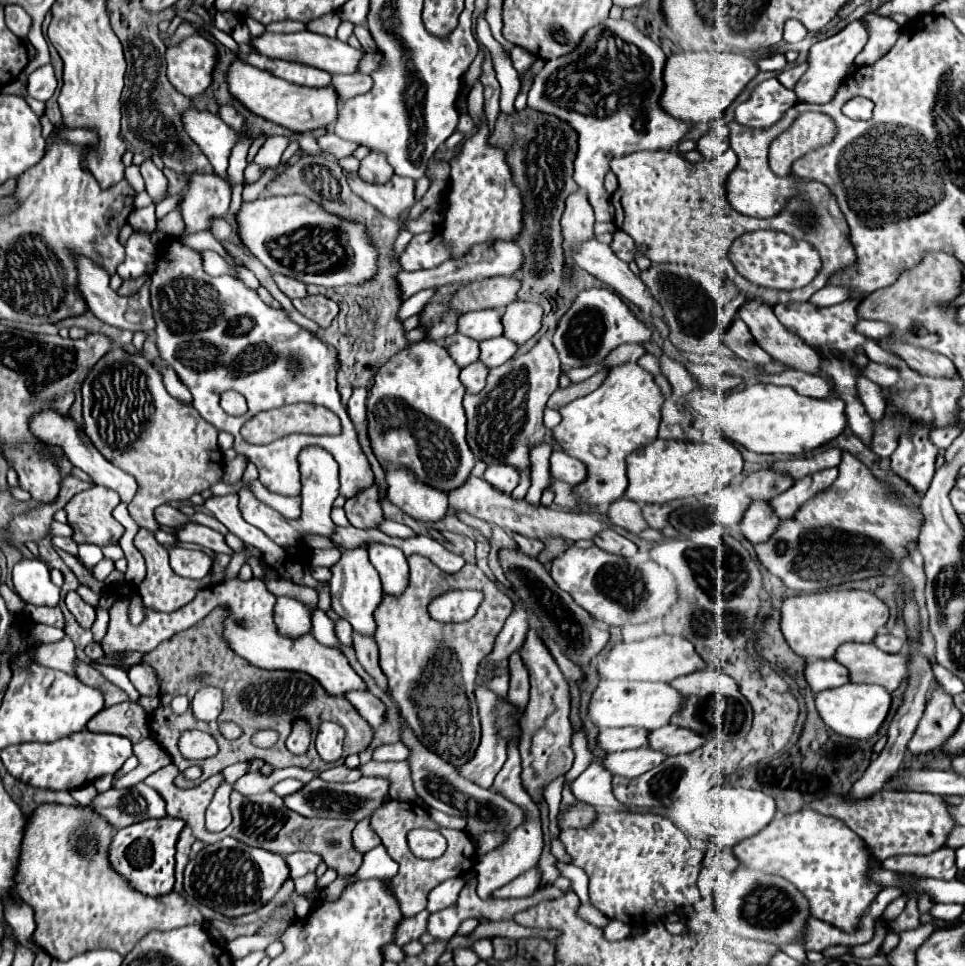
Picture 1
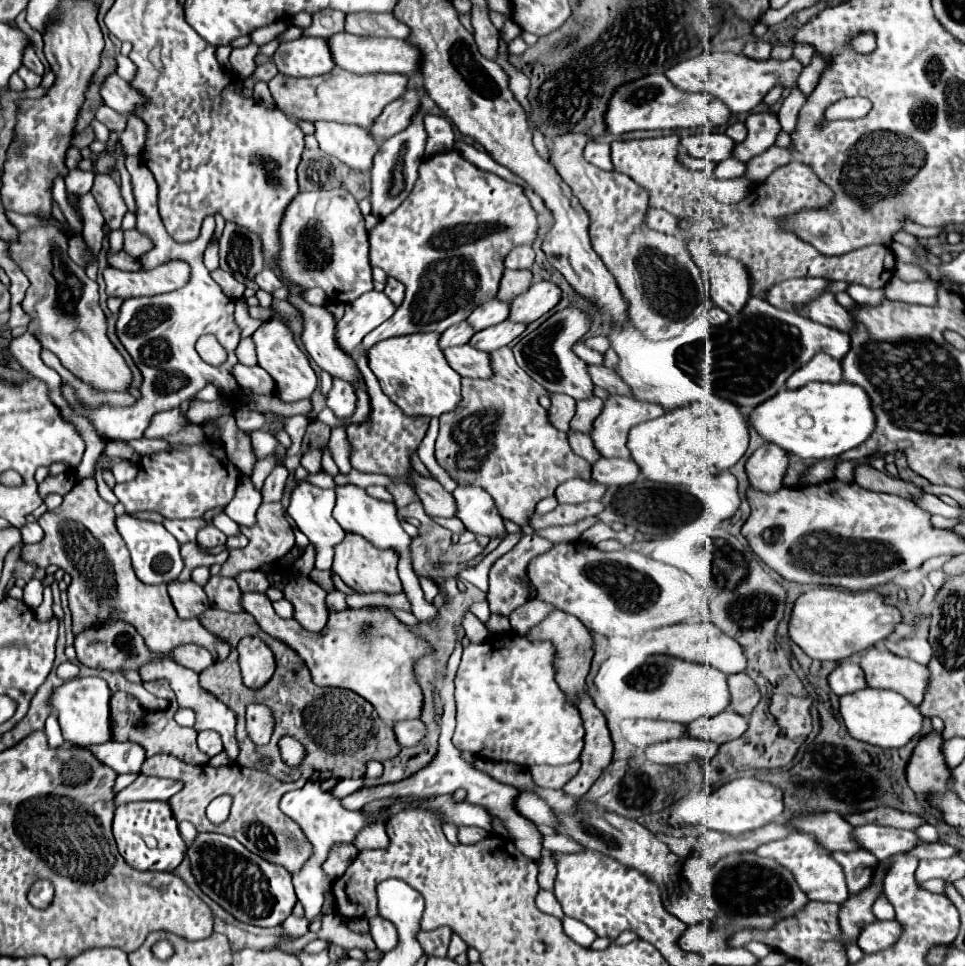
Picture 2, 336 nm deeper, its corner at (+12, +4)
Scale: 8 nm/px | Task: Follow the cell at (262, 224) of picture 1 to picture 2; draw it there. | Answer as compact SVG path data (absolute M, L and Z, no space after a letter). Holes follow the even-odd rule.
M341 188L299 192L289 204L279 228L279 264L289 280L303 288L323 288L331 302L353 302L373 290L369 266L369 238L357 200Z

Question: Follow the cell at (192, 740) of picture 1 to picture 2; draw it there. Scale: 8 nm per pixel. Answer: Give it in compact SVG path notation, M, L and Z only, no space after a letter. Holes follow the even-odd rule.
M157 680L147 682L147 690L153 692L159 698L167 700L167 710L145 710L139 700L127 692L113 692L111 694L111 726L113 726L113 740L117 742L137 742L147 750L147 756L155 754L173 754L189 764L207 764L209 758L197 748L197 730L195 728L183 728L179 726L173 716L179 710L179 704L175 700L175 692L171 690L169 682Z

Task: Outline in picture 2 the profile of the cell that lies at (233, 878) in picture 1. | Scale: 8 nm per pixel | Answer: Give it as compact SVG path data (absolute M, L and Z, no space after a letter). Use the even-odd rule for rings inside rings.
M199 834L189 846L187 856L191 858L191 870L201 886L201 890L233 914L239 922L271 928L279 926L297 902L291 874L277 864L263 860L261 856L249 852L241 842L223 834Z

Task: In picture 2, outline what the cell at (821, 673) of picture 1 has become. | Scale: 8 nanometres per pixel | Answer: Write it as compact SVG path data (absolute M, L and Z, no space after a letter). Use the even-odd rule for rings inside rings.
M841 662L829 676L829 684L837 696L845 696L867 688L865 672L855 662Z

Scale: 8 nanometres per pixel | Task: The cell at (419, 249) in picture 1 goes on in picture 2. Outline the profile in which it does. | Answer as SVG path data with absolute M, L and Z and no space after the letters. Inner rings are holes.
M389 278L389 280L387 280L387 286L385 286L385 294L387 294L387 298L391 298L391 302L393 302L395 306L399 306L399 304L403 302L405 286L403 286L399 280Z

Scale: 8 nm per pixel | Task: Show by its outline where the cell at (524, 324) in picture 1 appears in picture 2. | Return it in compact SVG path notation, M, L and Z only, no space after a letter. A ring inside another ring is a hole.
M533 282L527 292L517 296L511 302L511 316L513 322L533 322L555 308L561 300L561 290L553 282Z

